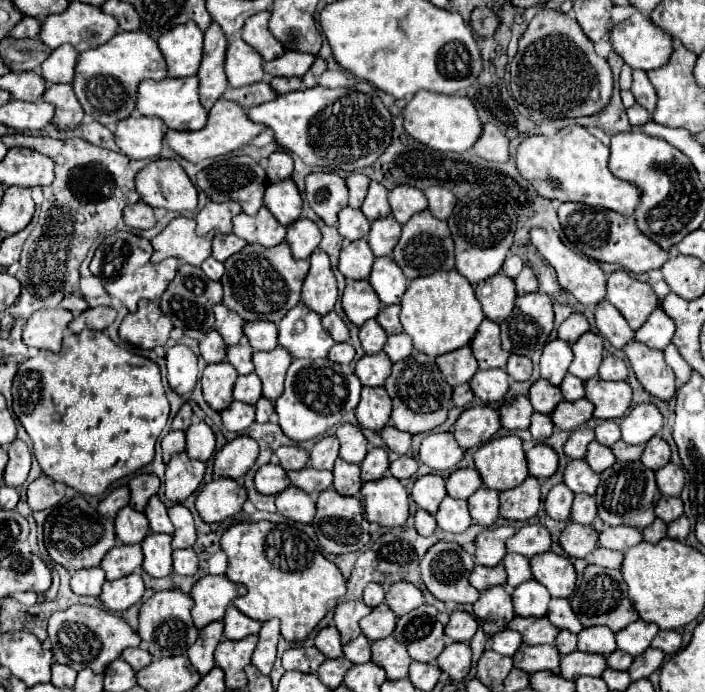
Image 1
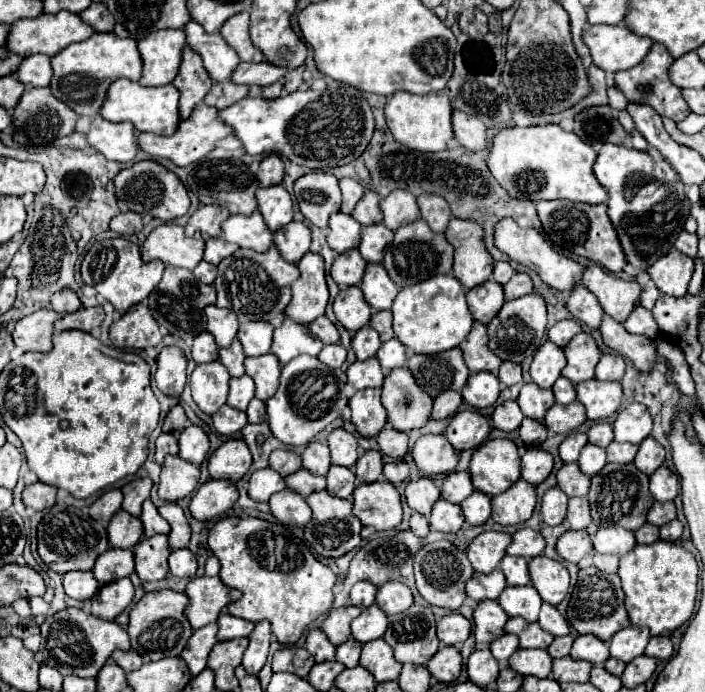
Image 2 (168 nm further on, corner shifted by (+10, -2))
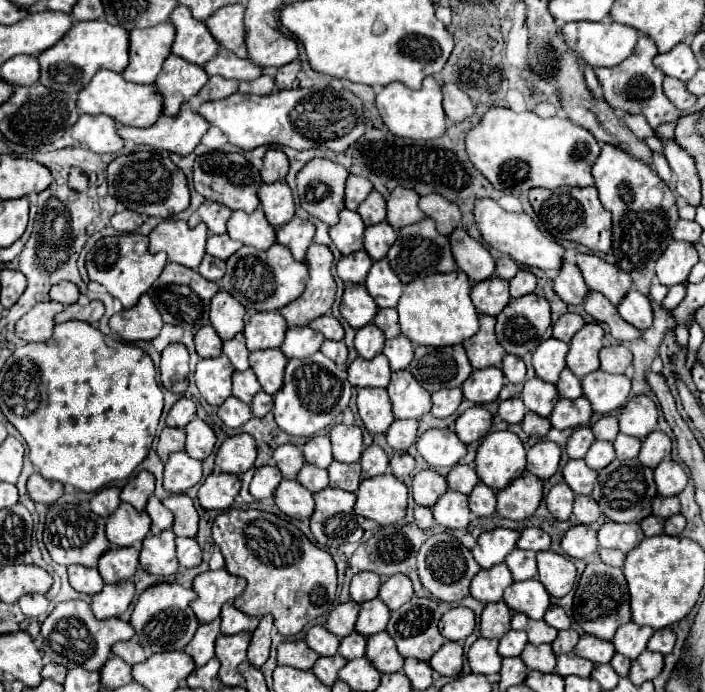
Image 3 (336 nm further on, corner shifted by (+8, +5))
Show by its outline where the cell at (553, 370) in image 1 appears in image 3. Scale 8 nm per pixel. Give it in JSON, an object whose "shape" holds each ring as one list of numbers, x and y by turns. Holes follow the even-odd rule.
{"shape":[[556,338,544,340,536,350,534,350,534,370,540,380,556,384,560,372,566,368,566,354,568,354,568,344,560,342]]}

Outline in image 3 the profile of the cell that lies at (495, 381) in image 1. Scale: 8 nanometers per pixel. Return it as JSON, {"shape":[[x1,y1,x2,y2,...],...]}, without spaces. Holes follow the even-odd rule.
{"shape":[[482,368,474,370,472,376,462,384,464,398,476,404,488,404,494,402,504,386,504,374,500,368]]}

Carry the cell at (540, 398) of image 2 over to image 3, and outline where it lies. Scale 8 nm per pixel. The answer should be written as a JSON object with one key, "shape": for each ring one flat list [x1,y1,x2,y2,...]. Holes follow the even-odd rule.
{"shape":[[534,378,534,380,524,382,524,390,522,390,520,398,524,400,528,410,536,412,538,416,548,418,554,404,558,402,558,392,556,392,554,384,544,382,540,378]]}

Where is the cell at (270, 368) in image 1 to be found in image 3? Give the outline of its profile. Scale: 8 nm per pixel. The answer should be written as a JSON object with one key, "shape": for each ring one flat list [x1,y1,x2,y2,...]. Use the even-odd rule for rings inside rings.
{"shape":[[276,348,250,352,250,368,258,376,262,390,268,394,276,394,282,388,286,364,288,364,288,358,282,354,282,350,276,350]]}

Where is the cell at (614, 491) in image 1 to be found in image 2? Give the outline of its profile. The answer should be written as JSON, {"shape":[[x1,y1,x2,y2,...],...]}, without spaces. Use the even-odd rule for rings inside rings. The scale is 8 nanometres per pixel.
{"shape":[[608,463,600,473,592,477,590,493,588,493,592,521,600,527,624,527,628,531,636,531,646,523,646,511,652,507,654,499,648,491,648,475,638,471,632,463]]}

